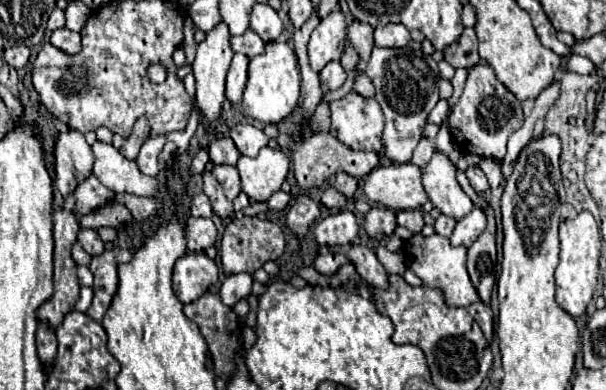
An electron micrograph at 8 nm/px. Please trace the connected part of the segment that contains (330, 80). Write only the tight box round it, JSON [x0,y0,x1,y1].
[319,62,347,92]

